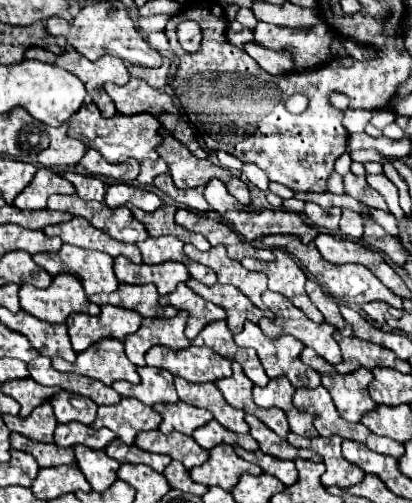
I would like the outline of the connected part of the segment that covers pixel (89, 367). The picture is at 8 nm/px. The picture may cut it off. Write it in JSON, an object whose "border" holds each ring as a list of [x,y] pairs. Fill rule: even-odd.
{"border":[[[118,339],[96,341],[92,347],[78,353],[76,363],[68,363],[60,357],[54,357],[52,367],[56,371],[70,371],[70,373],[98,379],[104,385],[112,385],[116,379],[140,383],[136,365],[128,361],[128,357],[124,355],[124,343]]]}

